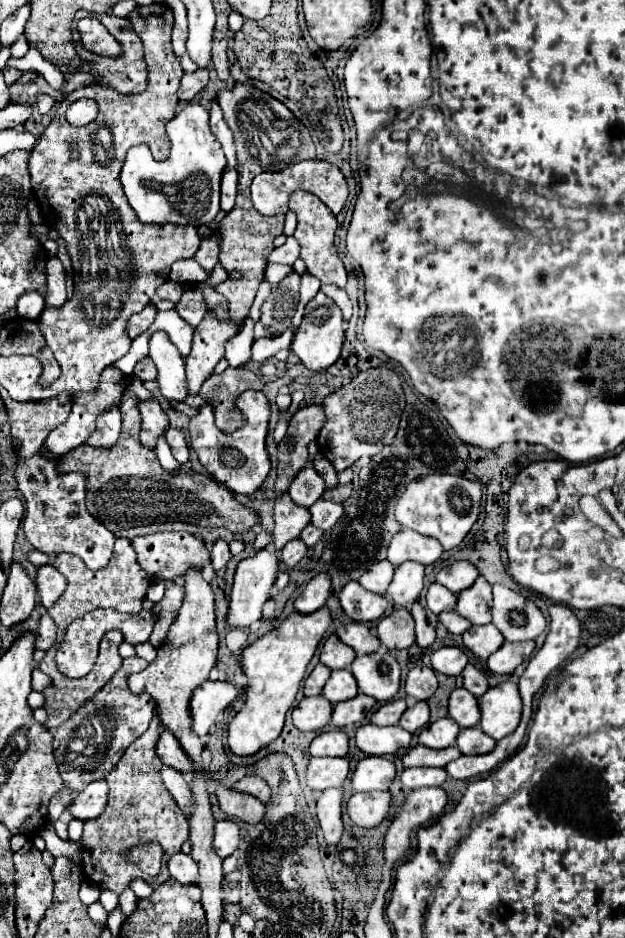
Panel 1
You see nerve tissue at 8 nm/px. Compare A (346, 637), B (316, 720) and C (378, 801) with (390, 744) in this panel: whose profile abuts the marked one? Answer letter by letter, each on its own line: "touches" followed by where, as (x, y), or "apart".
A: apart
B: apart
C: apart

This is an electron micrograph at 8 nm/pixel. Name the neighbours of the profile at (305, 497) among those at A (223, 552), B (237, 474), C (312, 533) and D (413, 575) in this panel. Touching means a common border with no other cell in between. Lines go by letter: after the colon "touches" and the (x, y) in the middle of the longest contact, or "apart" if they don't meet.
A: apart
B: apart
C: apart
D: apart

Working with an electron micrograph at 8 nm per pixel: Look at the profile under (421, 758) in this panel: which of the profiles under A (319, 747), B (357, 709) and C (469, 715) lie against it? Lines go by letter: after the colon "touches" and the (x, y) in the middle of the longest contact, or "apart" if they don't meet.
A: apart
B: apart
C: apart

